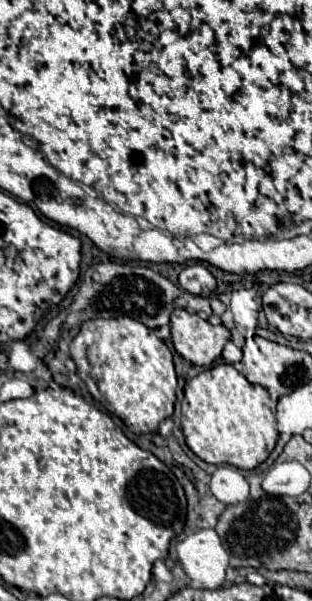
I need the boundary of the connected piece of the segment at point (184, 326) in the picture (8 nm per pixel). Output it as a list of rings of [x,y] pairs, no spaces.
[[[175,309],[171,313],[171,341],[175,351],[193,365],[209,367],[221,357],[231,333],[223,325],[211,325],[197,313]]]

